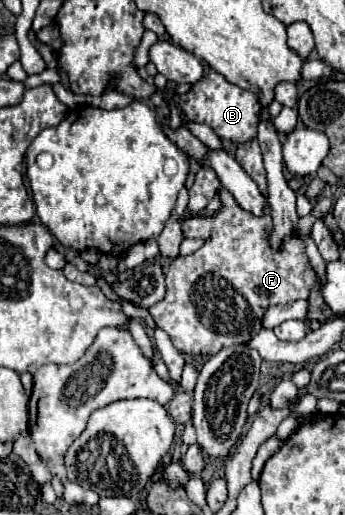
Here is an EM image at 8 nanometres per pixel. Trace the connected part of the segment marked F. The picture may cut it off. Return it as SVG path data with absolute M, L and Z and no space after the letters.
M220 190L224 208L214 218L186 218L182 222L184 230L208 230L206 244L188 256L178 256L172 260L166 272L166 298L148 308L156 326L162 328L176 350L186 356L212 356L226 346L244 344L262 328L262 312L272 304L284 304L294 300L306 300L314 284L314 272L310 272L310 264L304 252L304 244L300 238L292 238L284 242L282 252L272 252L268 246L268 234L272 228L270 208L266 208L266 216L250 216L250 212L238 208L230 192Z

